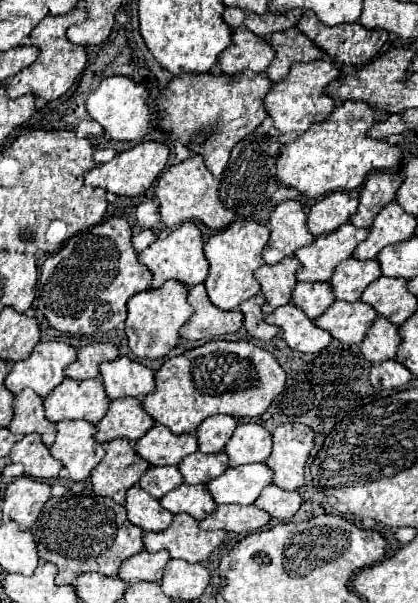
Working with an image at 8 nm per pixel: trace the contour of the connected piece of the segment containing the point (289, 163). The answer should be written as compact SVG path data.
M346 101L334 107L328 119L322 123L312 123L296 141L282 147L276 159L278 183L292 187L306 197L322 197L328 191L352 191L362 187L366 175L372 171L398 167L402 161L402 151L396 145L370 139L366 135L378 115L380 111L372 109L368 103Z

